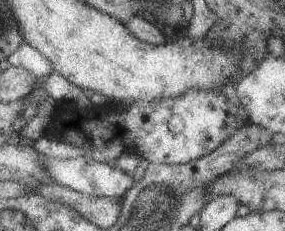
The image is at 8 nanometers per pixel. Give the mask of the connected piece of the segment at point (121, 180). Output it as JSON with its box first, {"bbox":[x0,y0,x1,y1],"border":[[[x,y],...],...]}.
{"bbox":[39,154,134,200],"border":[[[39,154],[39,156],[43,157],[43,164],[53,181],[75,192],[120,200],[125,191],[130,189],[131,185],[134,185],[131,173],[125,172],[110,162],[97,162],[86,156],[66,160],[58,160],[42,154]]]}

